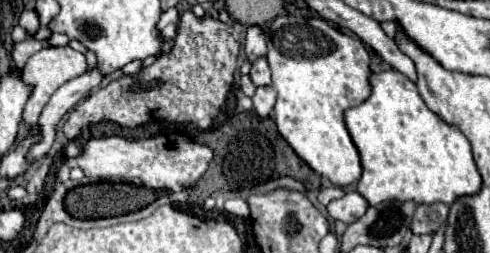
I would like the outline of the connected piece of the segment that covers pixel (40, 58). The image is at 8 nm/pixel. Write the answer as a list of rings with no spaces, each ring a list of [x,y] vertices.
[[[48,47],[48,49],[40,49],[38,53],[34,53],[28,59],[28,63],[24,65],[24,81],[32,85],[32,95],[30,95],[26,109],[24,109],[24,123],[34,125],[36,119],[40,117],[40,111],[48,103],[48,99],[52,97],[52,93],[60,85],[64,85],[68,79],[80,77],[82,73],[86,73],[86,59],[80,51],[74,51],[72,47]]]

